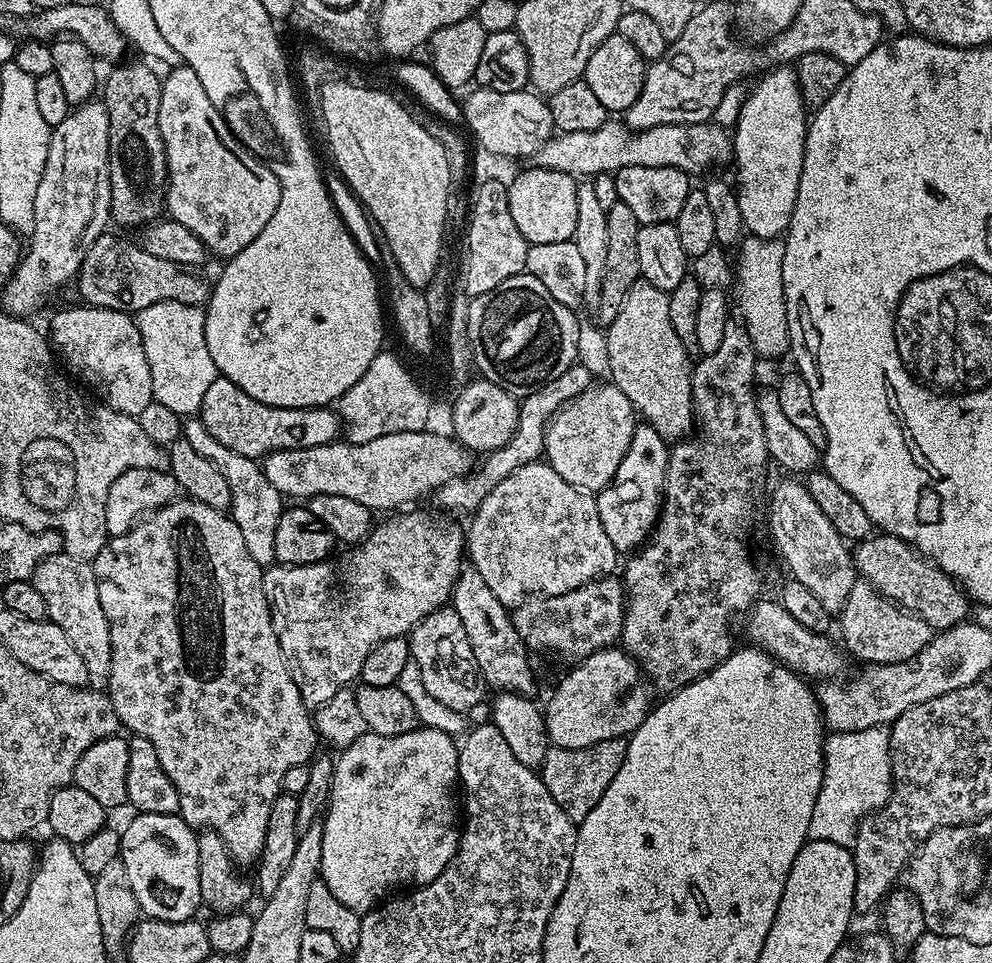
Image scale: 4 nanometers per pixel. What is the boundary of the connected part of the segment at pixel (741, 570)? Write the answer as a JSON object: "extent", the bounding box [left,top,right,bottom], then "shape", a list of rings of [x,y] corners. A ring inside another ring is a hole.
{"extent":[620,318,770,694],"shape":[[[729,318],[726,322],[726,335],[722,338],[722,346],[718,350],[703,353],[692,365],[692,410],[694,424],[700,428],[700,440],[685,438],[671,445],[668,453],[668,469],[666,470],[666,482],[664,483],[664,502],[660,509],[660,518],[653,528],[651,536],[646,543],[631,557],[632,560],[624,568],[622,583],[628,597],[624,609],[624,628],[620,631],[622,647],[633,660],[640,666],[641,672],[650,681],[651,687],[660,691],[660,694],[671,694],[685,688],[690,682],[694,682],[699,676],[705,676],[710,670],[714,670],[734,651],[732,644],[731,624],[735,622],[736,615],[747,613],[757,600],[761,599],[760,572],[756,564],[751,560],[752,552],[748,549],[748,531],[756,524],[756,495],[760,492],[760,483],[764,480],[764,467],[769,467],[770,457],[768,443],[762,426],[762,414],[758,399],[758,385],[756,383],[756,361],[758,359],[754,346],[750,342],[750,334],[746,326],[739,319]]]}

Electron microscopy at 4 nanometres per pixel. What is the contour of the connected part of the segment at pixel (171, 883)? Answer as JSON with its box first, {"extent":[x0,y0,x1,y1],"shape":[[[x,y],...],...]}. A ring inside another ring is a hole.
{"extent":[120,814,201,922],"shape":[[[146,814],[133,815],[128,825],[123,825],[120,833],[120,860],[126,866],[126,878],[134,890],[141,913],[145,917],[166,922],[182,922],[197,915],[196,907],[201,907],[200,887],[198,886],[198,842],[197,833],[179,814]]]}

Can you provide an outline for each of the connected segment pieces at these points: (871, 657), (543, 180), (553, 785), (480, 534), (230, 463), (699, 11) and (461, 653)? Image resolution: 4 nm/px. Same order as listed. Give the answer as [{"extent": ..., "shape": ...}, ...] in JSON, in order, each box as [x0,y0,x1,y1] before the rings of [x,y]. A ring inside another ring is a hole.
[{"extent":[838,578,934,665],"shape":[[[863,578],[857,579],[856,585],[850,590],[850,598],[846,598],[846,606],[838,614],[838,628],[839,624],[840,636],[844,639],[843,647],[846,649],[847,655],[849,657],[857,656],[858,659],[864,660],[860,662],[865,665],[911,661],[932,641],[934,635],[933,628],[926,622],[922,622],[922,618],[918,618],[892,603],[873,584]]]},{"extent":[507,167,578,245],"shape":[[[531,167],[507,181],[510,215],[522,238],[526,238],[529,245],[572,239],[574,222],[578,222],[577,177],[549,168]]]},{"extent":[538,737,628,822],"shape":[[[625,737],[606,738],[606,742],[594,742],[594,746],[585,748],[549,747],[546,758],[541,762],[538,775],[544,781],[546,790],[550,790],[550,798],[562,806],[562,810],[574,822],[582,821],[594,806],[598,806],[598,798],[606,794],[606,786],[614,782],[614,774],[626,762],[628,741]]]},{"extent":[466,462,618,606],"shape":[[[546,462],[527,464],[510,478],[502,478],[490,494],[471,513],[472,525],[466,528],[466,556],[471,567],[482,574],[486,586],[494,590],[498,602],[505,606],[521,604],[529,596],[557,596],[566,594],[592,580],[599,580],[617,571],[618,553],[610,542],[602,518],[598,518],[596,497],[582,488],[575,488],[562,474],[558,474]]]},{"extent":[182,417,286,566],"shape":[[[189,417],[182,424],[182,438],[189,442],[202,458],[214,462],[215,468],[222,473],[222,478],[230,486],[232,506],[230,515],[232,520],[242,530],[242,538],[246,542],[246,551],[254,562],[261,566],[271,566],[276,563],[274,554],[274,534],[278,530],[278,518],[284,512],[286,504],[278,490],[270,486],[264,474],[263,467],[253,457],[234,454],[227,446],[222,445],[199,420],[199,417]]]},{"extent":[626,5,765,130],"shape":[[[726,5],[697,7],[686,30],[669,43],[662,58],[647,65],[642,94],[638,94],[638,102],[628,108],[626,123],[633,130],[667,124],[709,123],[728,87],[747,81],[751,72],[759,73],[765,67],[763,64],[762,53],[739,44],[732,37],[732,12]]]},{"extent":[410,607,486,714],"shape":[[[452,607],[440,608],[416,624],[410,633],[410,658],[418,662],[422,683],[438,702],[442,702],[442,706],[468,714],[471,708],[483,702],[486,693],[484,678],[480,675],[478,662],[474,662],[474,650],[470,650],[470,638],[466,638],[462,618],[458,618]]]}]

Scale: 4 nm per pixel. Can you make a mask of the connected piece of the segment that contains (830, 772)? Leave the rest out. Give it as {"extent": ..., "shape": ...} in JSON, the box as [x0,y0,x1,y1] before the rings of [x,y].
{"extent":[809,727,892,849],"shape":[[[887,727],[833,732],[824,738],[824,773],[814,815],[810,818],[809,840],[834,842],[851,849],[856,842],[856,827],[892,796],[892,751]]]}

